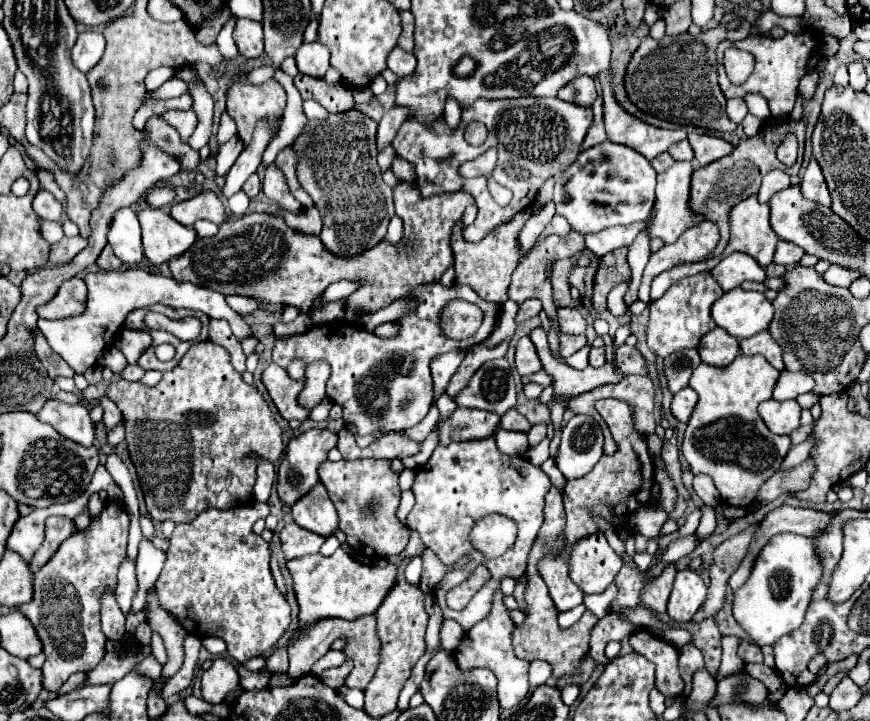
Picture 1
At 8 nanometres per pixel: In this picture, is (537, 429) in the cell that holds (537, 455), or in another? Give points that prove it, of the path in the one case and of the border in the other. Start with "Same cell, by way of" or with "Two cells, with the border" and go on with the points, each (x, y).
Two cells, with the border (529, 447), (537, 446), (547, 436)

